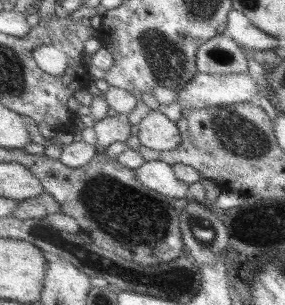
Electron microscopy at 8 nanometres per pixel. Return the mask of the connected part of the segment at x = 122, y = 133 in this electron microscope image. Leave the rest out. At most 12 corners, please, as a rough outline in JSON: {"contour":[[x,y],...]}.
{"contour":[[129,115],[107,116],[95,126],[98,147],[126,142],[136,129]]}

